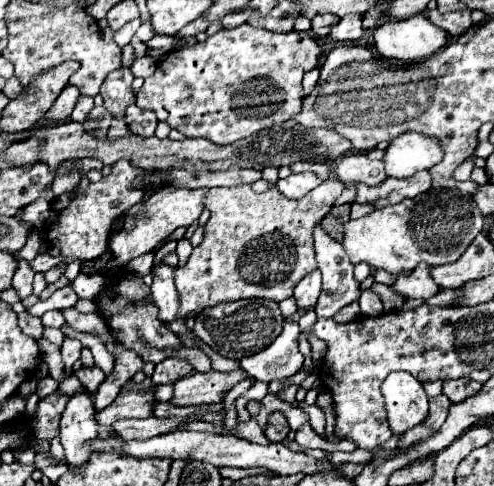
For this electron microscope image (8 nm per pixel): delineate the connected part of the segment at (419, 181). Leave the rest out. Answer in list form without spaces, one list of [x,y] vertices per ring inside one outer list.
[[[416,172],[416,176],[408,180],[396,180],[388,178],[386,182],[378,186],[366,186],[366,184],[356,184],[358,194],[354,202],[370,202],[374,206],[386,206],[386,204],[396,204],[404,198],[414,198],[420,192],[426,192],[432,186],[430,172]]]

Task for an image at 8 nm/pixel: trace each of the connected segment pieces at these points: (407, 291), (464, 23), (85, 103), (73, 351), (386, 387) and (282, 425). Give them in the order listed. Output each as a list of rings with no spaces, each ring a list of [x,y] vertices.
[[[428,264],[416,266],[410,274],[398,274],[390,288],[394,292],[402,294],[406,300],[412,300],[412,298],[428,300],[430,296],[434,296],[440,290],[438,284],[430,278],[430,266]]]
[[[424,10],[424,14],[430,18],[430,22],[442,30],[446,30],[450,36],[460,36],[462,32],[466,32],[472,26],[470,20],[470,10],[456,10],[456,12],[446,12],[440,14],[438,10]]]
[[[80,96],[80,100],[76,102],[76,108],[74,108],[74,112],[72,112],[72,120],[74,122],[84,122],[86,120],[86,116],[88,116],[88,112],[94,108],[94,100],[90,98],[90,96]]]
[[[64,338],[64,344],[62,344],[62,362],[64,362],[64,374],[70,376],[72,374],[72,364],[80,358],[80,350],[82,350],[82,344],[74,338]]]
[[[392,372],[382,382],[382,394],[394,434],[406,432],[428,414],[428,396],[422,384],[408,372]]]
[[[274,412],[274,414],[270,416],[270,420],[268,420],[266,430],[264,430],[266,438],[268,438],[270,442],[282,442],[282,440],[288,436],[288,432],[290,432],[290,426],[288,426],[286,418],[284,418],[280,412]]]

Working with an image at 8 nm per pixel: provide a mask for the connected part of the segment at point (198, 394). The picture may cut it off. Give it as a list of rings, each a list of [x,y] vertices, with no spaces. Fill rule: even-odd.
[[[244,370],[234,372],[196,372],[188,378],[174,382],[174,396],[170,400],[172,406],[196,406],[206,402],[220,402],[220,394],[234,384],[238,384],[246,376]]]

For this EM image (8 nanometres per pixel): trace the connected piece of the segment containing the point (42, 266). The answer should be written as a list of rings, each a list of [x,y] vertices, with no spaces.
[[[38,254],[34,260],[32,260],[32,270],[34,272],[46,272],[46,270],[50,270],[52,266],[56,266],[58,262],[62,262],[64,258],[60,258],[60,256],[50,256],[50,254]]]

